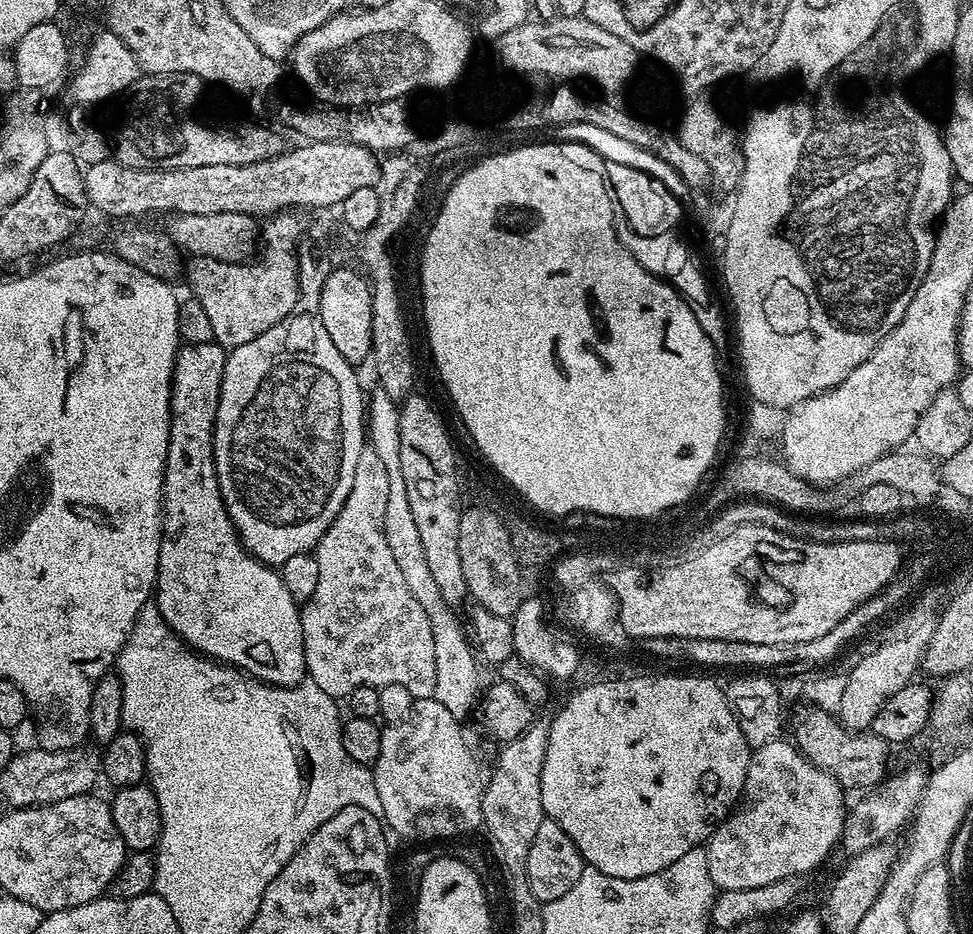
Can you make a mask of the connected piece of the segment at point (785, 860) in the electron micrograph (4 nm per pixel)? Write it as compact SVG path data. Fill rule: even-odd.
M777 738L755 749L752 754L751 764L747 768L744 793L741 796L738 809L733 811L713 832L711 838L706 841L708 853L708 865L710 866L710 878L716 883L717 889L729 892L730 890L746 890L766 886L770 882L778 882L791 876L808 876L827 858L832 852L832 847L839 845L842 840L843 826L848 811L847 803L844 804L845 791L839 781L828 772L816 767L807 757L798 751L798 747L789 739Z

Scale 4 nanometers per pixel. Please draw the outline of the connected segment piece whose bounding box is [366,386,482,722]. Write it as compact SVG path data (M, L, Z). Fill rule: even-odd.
M379 386L373 387L370 399L366 404L366 436L370 444L378 452L386 466L390 476L390 500L386 507L385 534L402 570L403 578L407 581L407 588L418 598L419 605L426 610L430 618L430 629L434 638L435 679L434 699L442 702L450 714L461 722L467 721L468 714L473 713L474 707L482 696L482 684L480 688L480 672L476 669L478 663L477 653L474 651L473 641L466 631L465 625L460 625L457 609L448 605L446 598L438 591L438 585L426 562L422 551L422 538L418 535L418 529L410 511L410 502L406 499L406 482L402 478L398 452L398 422L400 421L400 409L397 401L386 394L386 390Z

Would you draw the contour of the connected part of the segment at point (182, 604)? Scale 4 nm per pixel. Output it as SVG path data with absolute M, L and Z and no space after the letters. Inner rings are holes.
M215 342L206 344L190 344L185 343L180 351L176 354L176 365L172 371L172 421L170 422L170 442L168 443L168 453L166 454L166 470L164 471L164 503L162 505L162 535L160 538L160 553L158 554L158 574L156 575L156 587L154 589L154 607L160 612L160 616L172 629L176 631L177 636L188 645L189 648L200 653L201 656L207 656L210 660L218 660L222 664L231 664L234 668L239 668L240 671L248 673L255 680L261 680L264 684L272 684L276 688L293 688L294 685L301 683L305 679L306 671L303 656L303 630L302 622L300 621L301 605L290 594L290 590L286 590L286 582L282 582L279 571L275 567L263 564L258 558L254 558L244 549L244 544L240 540L239 534L236 533L236 528L232 524L230 514L224 505L222 498L222 490L218 486L218 474L216 473L216 463L214 462L214 438L212 431L216 429L216 415L218 414L218 398L222 390L222 378L224 377L224 362L226 359L225 349L221 348Z

